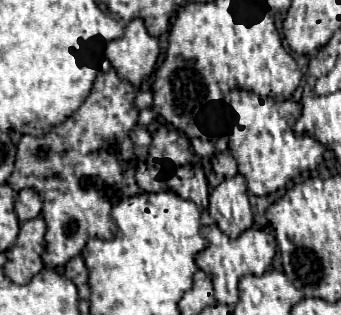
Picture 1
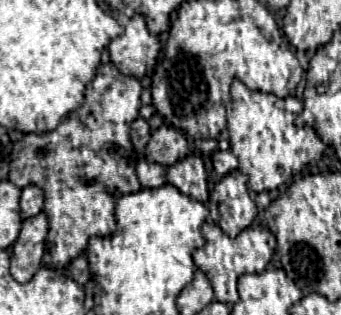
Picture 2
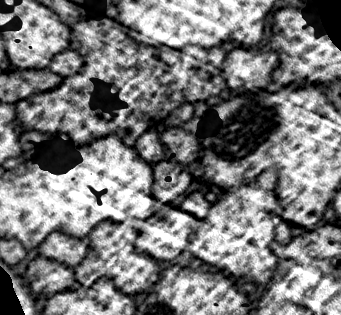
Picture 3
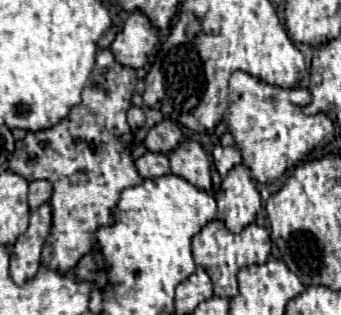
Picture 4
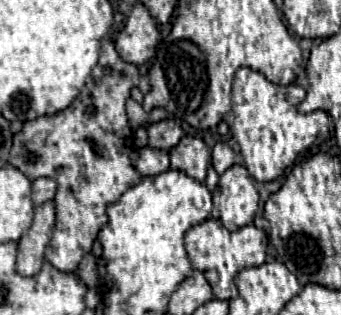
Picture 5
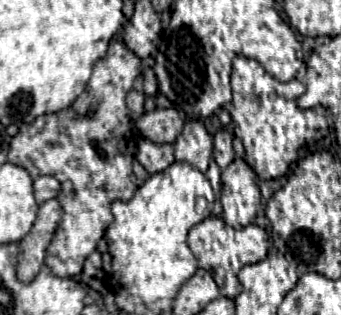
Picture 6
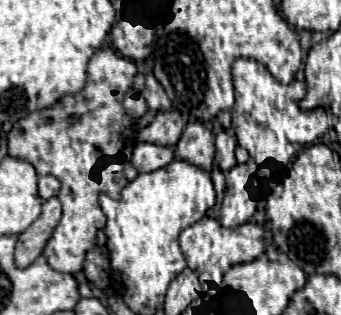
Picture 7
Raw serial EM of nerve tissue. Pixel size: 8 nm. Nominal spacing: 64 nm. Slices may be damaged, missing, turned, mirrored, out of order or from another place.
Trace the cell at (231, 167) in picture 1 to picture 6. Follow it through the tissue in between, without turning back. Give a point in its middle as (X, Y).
(224, 155)

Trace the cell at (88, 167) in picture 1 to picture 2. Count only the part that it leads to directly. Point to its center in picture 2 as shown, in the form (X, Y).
(88, 163)

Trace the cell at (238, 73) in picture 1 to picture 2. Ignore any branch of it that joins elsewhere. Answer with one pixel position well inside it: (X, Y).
(227, 37)

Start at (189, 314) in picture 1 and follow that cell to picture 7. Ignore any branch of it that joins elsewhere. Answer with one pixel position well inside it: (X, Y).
(181, 293)

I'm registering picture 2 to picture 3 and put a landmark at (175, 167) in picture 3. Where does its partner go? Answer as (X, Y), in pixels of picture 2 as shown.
(181, 159)

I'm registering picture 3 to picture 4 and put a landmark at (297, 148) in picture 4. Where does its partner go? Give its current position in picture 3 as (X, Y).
(240, 259)

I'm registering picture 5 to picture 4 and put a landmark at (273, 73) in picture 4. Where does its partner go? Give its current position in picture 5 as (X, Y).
(271, 72)

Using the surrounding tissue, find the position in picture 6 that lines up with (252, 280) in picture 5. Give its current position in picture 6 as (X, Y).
(255, 277)

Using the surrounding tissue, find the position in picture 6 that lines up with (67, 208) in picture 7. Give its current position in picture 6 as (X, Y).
(70, 208)

